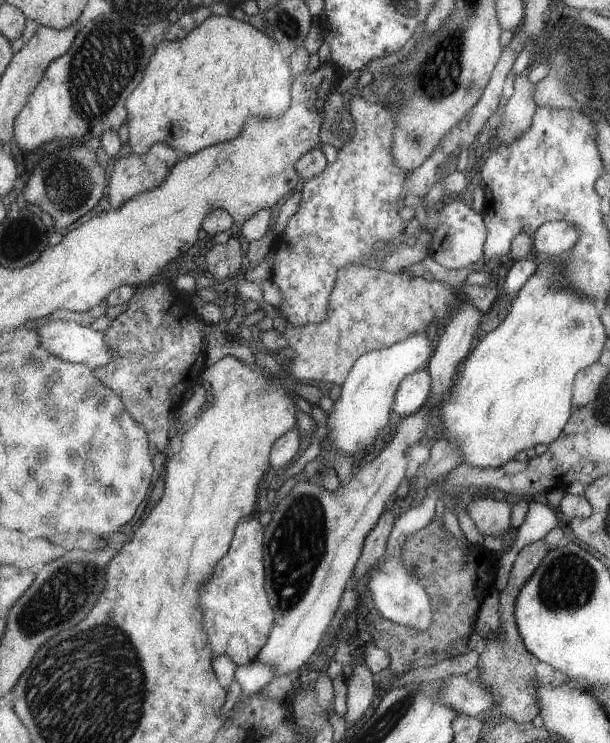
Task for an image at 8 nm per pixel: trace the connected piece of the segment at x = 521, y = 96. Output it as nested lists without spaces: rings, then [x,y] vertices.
[[[529,70],[516,74],[513,80],[513,91],[507,100],[502,101],[501,125],[495,135],[501,141],[515,141],[530,128],[534,113],[537,110],[534,94],[536,83],[528,78]]]

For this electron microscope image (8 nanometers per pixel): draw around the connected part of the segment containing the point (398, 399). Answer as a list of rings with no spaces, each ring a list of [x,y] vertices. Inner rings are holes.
[[[425,366],[406,374],[396,391],[392,411],[401,418],[418,411],[430,394],[431,384],[433,383]]]

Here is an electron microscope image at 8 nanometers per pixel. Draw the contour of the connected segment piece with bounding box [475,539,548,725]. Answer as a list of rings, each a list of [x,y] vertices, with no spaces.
[[[537,539],[523,546],[517,551],[506,586],[498,594],[498,615],[500,625],[498,632],[483,640],[484,649],[478,655],[476,666],[480,670],[478,682],[485,687],[493,698],[488,712],[476,714],[475,718],[482,722],[497,724],[503,720],[529,723],[538,714],[535,708],[535,697],[531,694],[531,678],[535,678],[536,664],[528,658],[529,652],[524,648],[520,639],[516,620],[513,614],[514,604],[520,586],[528,579],[528,576],[537,568],[548,549],[543,539]]]

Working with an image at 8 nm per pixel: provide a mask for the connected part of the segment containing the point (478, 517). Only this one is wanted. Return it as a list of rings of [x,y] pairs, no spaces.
[[[477,497],[466,507],[477,532],[484,536],[505,536],[510,524],[510,507],[506,501],[491,497]]]

